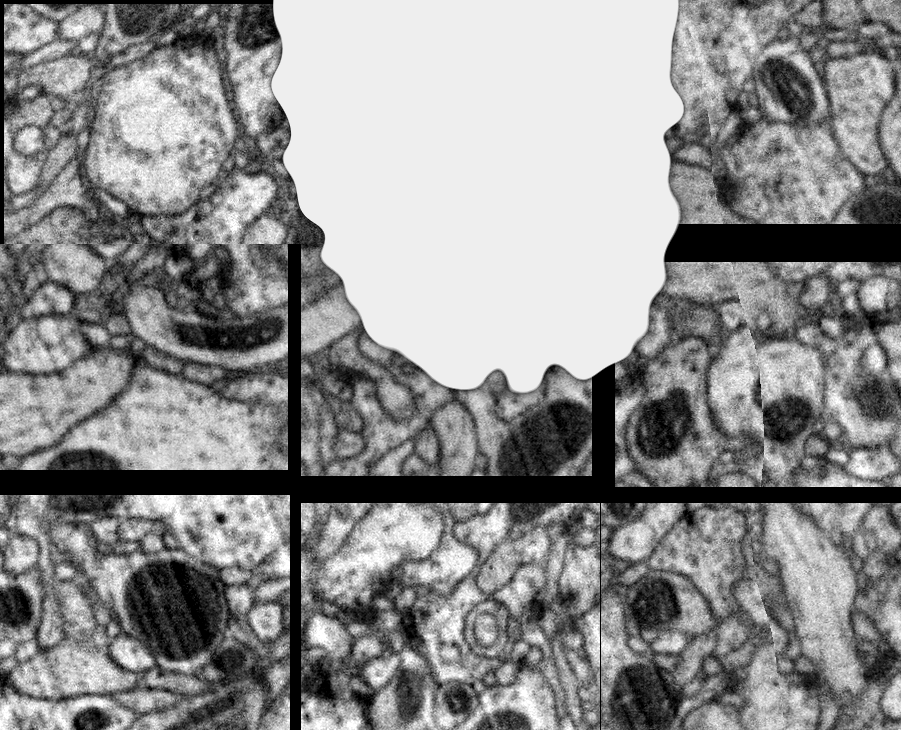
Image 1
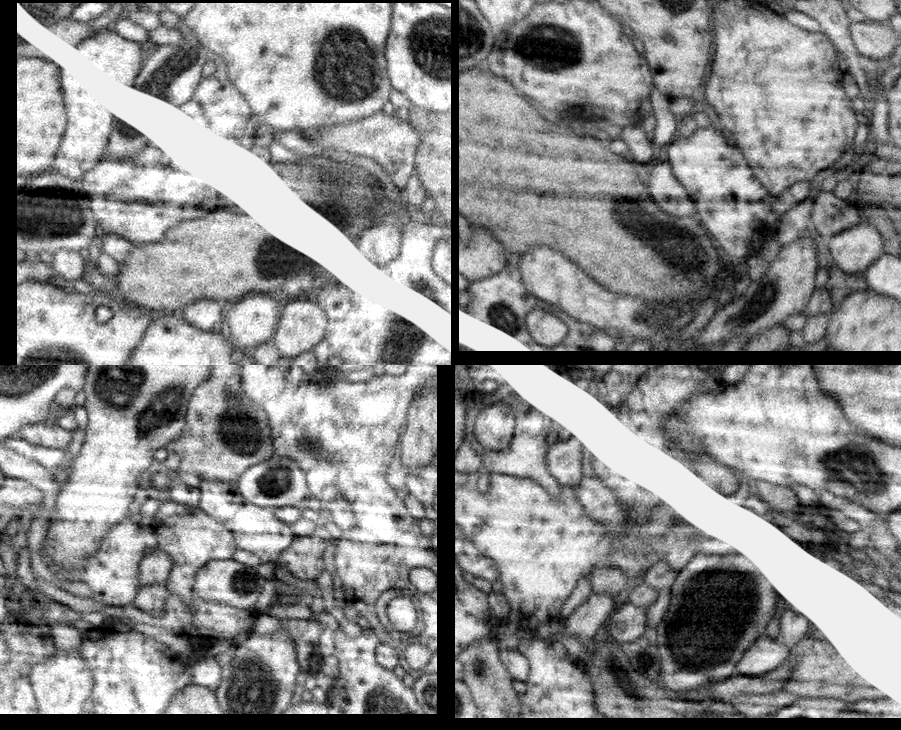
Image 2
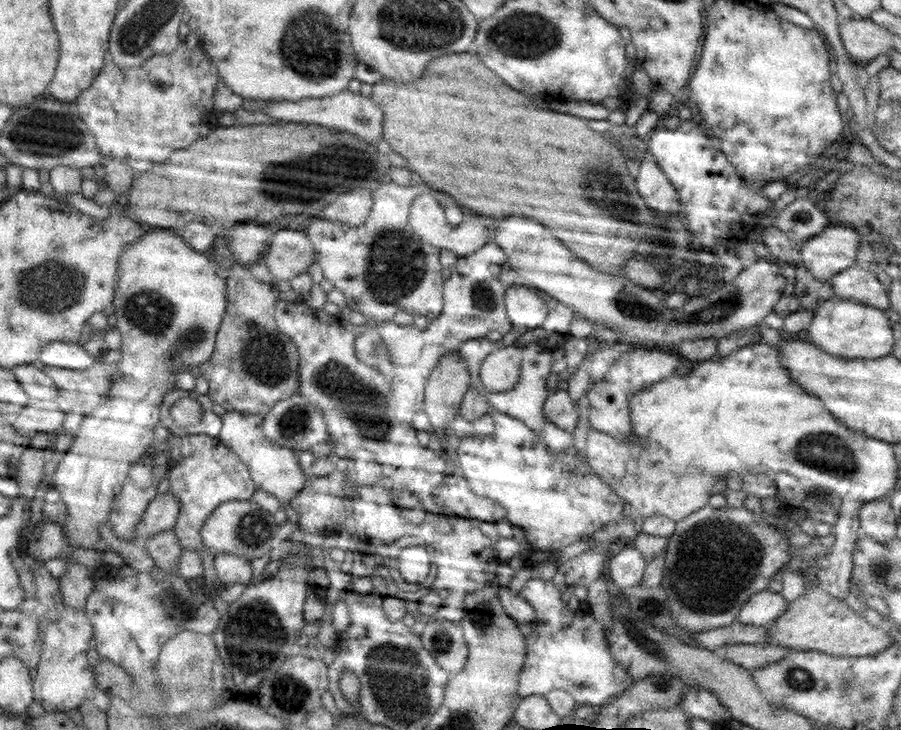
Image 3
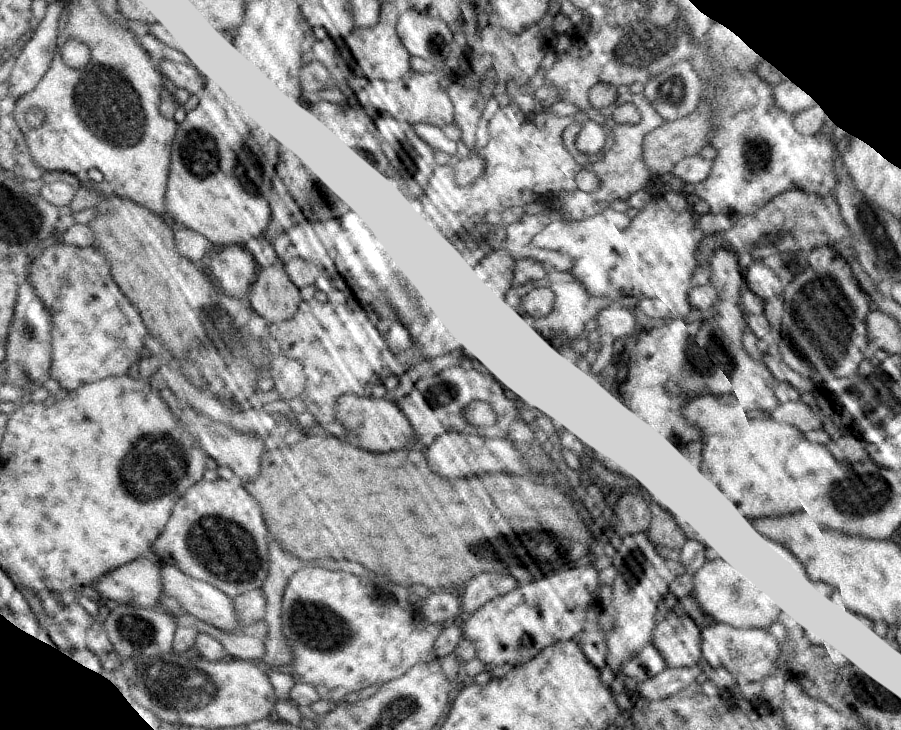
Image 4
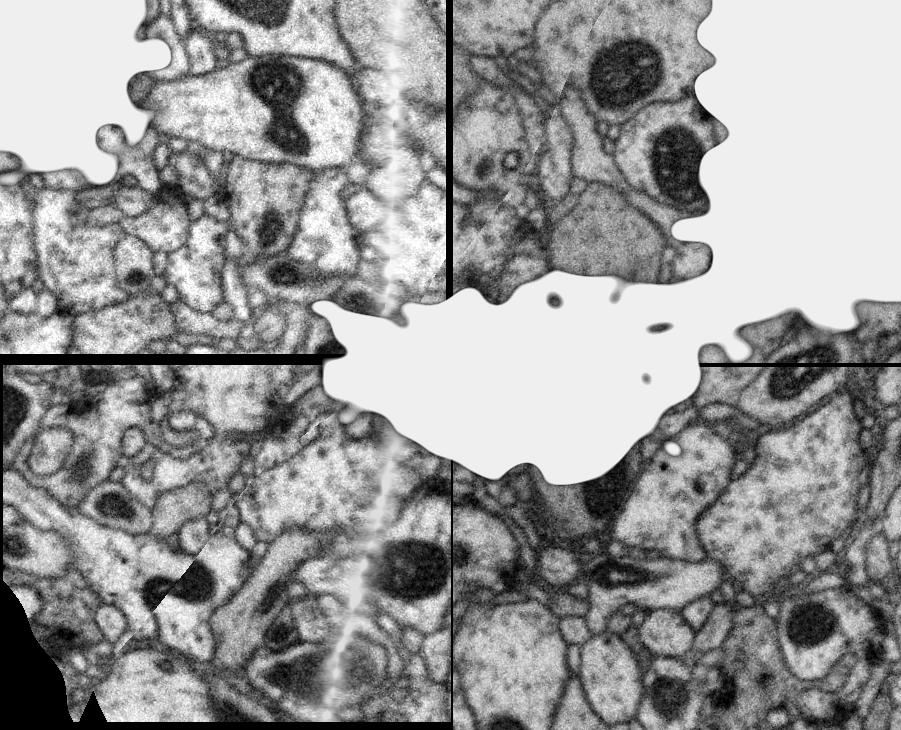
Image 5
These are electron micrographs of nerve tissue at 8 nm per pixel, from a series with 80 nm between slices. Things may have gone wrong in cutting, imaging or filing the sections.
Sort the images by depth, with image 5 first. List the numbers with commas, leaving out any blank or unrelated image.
5, 4, 2, 3, 1

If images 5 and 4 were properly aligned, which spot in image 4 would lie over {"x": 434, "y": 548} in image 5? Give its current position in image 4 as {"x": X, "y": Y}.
{"x": 682, "y": 367}

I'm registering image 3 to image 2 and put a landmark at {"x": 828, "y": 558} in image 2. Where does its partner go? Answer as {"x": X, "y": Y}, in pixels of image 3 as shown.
{"x": 799, "y": 555}

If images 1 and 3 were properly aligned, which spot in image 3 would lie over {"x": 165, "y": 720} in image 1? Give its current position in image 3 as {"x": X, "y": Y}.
{"x": 721, "y": 675}

